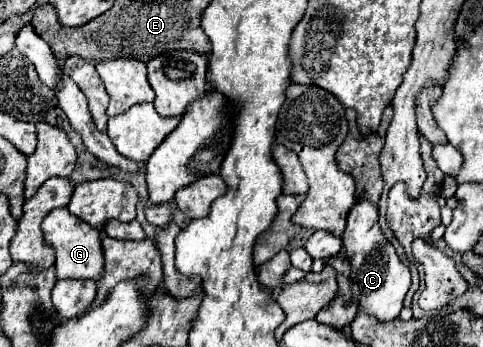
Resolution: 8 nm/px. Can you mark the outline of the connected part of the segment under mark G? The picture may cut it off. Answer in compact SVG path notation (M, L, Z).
M54 208L42 222L44 240L56 252L56 278L76 278L76 280L98 280L104 270L104 256L100 248L100 232L88 226L78 216L72 216L68 208Z

